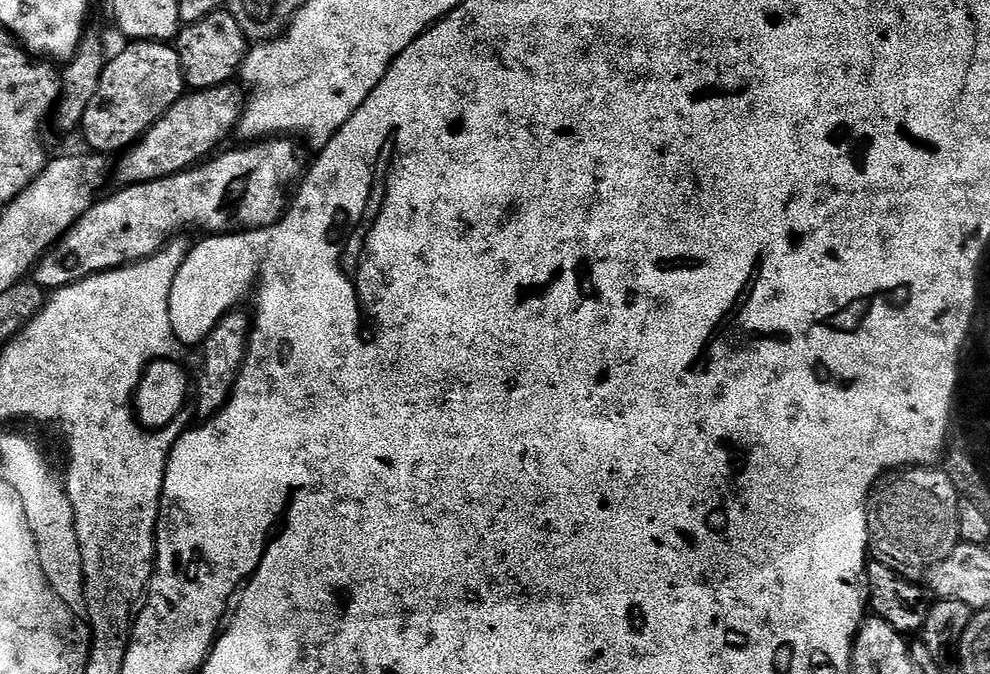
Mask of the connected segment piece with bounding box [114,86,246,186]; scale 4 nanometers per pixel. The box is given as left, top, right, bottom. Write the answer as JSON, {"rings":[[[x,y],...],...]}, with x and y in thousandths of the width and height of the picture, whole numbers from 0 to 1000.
{"rings":[[[238,128],[204,131],[183,142],[176,157],[172,157],[167,172],[156,181],[147,200],[120,233],[121,245],[115,249],[115,261],[117,255],[118,264],[122,267],[120,272],[128,276],[168,264],[189,255],[191,249],[211,236],[223,218],[221,214],[233,196],[235,200],[239,194],[242,175],[246,171],[247,138],[234,129]]]}

